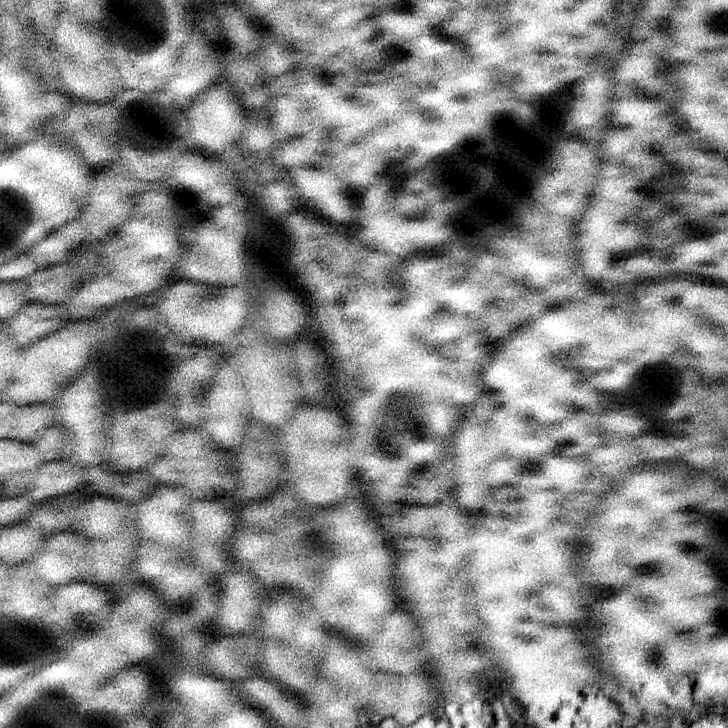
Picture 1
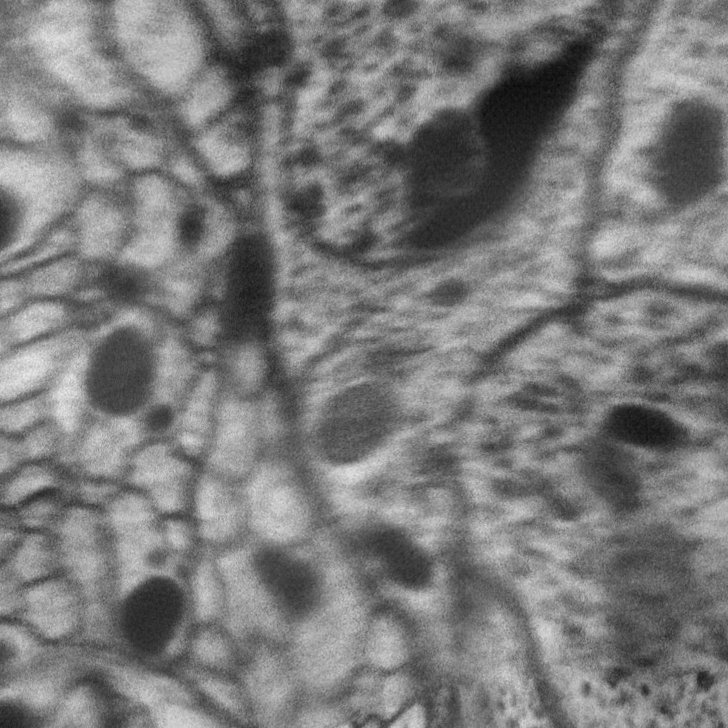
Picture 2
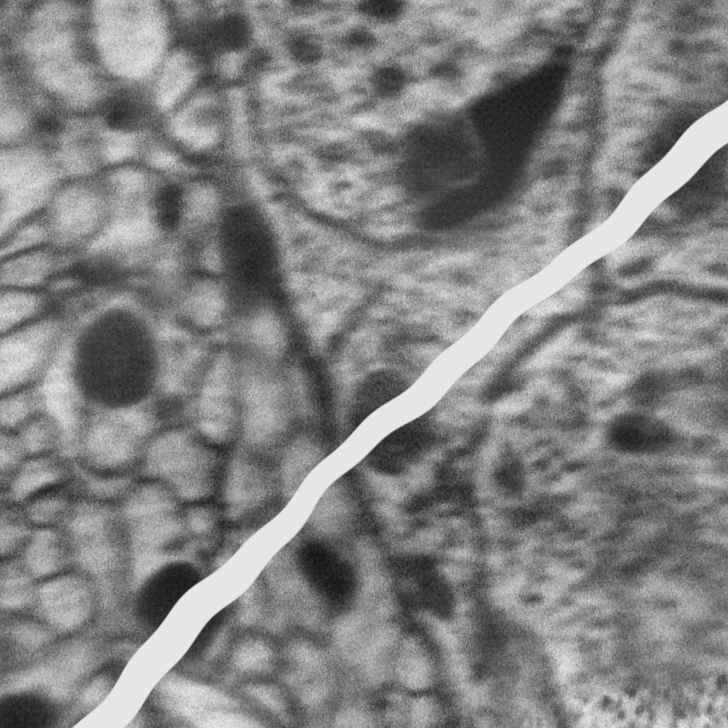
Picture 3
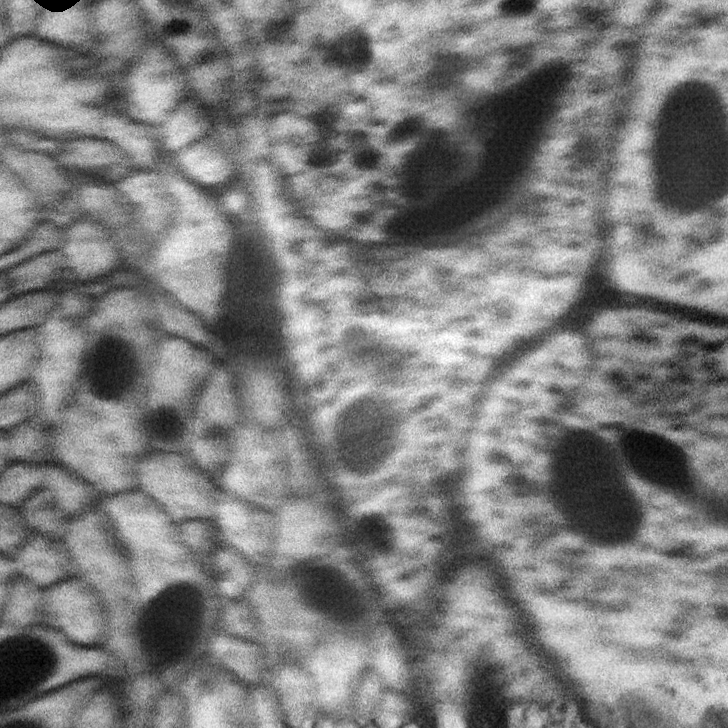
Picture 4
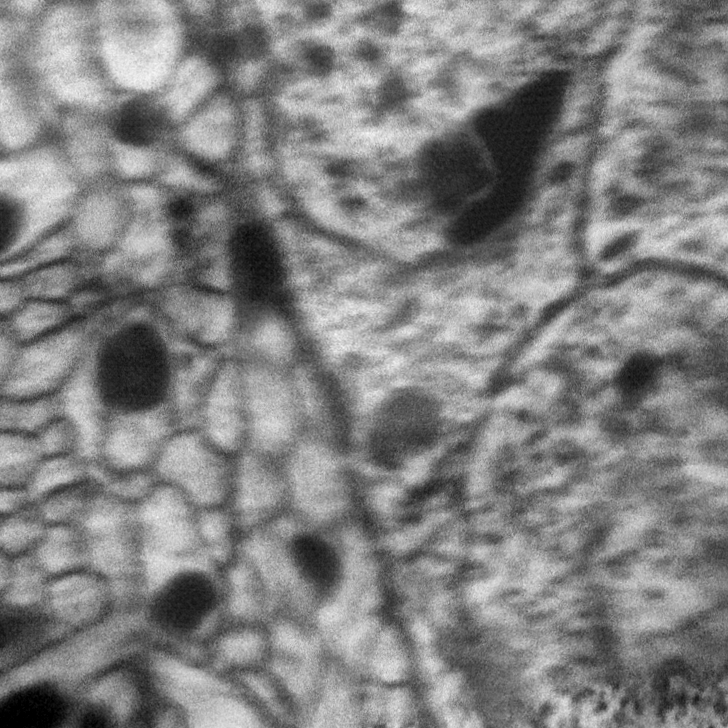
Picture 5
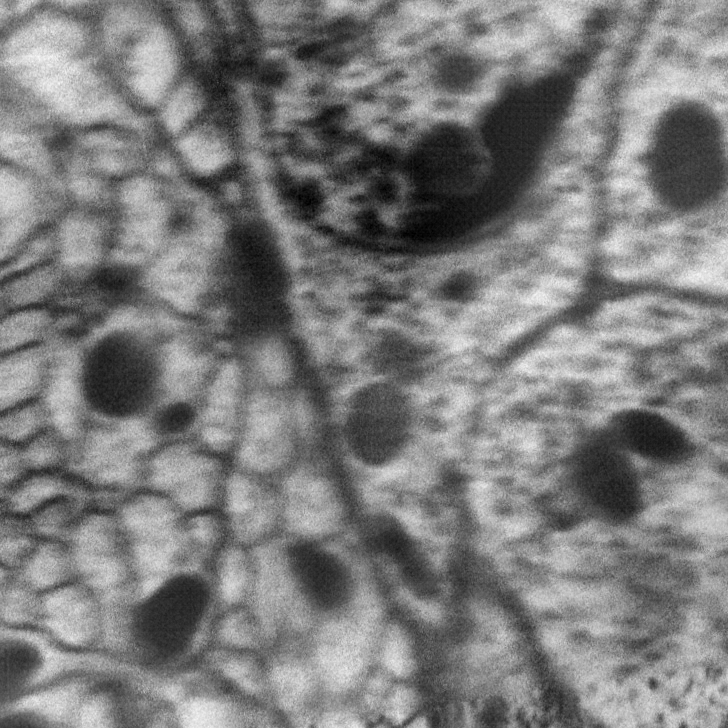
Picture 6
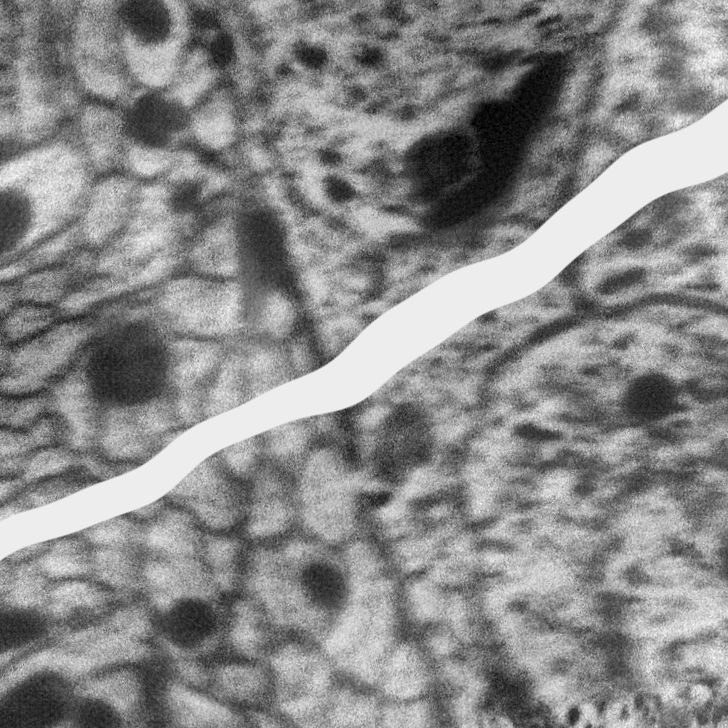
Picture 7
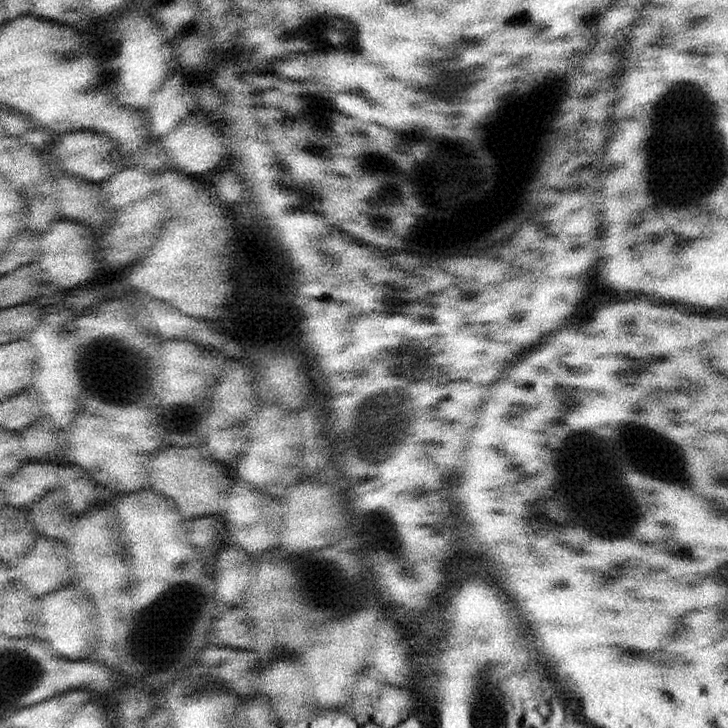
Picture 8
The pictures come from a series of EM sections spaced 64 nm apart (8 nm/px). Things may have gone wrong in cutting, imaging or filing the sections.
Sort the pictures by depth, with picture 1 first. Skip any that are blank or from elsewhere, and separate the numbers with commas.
1, 7, 5, 3, 2, 6, 8, 4

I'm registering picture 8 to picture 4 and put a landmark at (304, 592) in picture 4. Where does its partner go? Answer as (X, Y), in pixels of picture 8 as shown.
(304, 590)

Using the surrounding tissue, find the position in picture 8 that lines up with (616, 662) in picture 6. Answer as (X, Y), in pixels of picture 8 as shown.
(623, 671)

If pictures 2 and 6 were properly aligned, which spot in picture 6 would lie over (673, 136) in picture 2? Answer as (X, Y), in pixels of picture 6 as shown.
(670, 143)

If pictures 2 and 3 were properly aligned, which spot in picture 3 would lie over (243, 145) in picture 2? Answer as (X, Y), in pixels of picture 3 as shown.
(210, 126)

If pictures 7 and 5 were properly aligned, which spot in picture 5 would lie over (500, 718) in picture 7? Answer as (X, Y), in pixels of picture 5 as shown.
(473, 712)

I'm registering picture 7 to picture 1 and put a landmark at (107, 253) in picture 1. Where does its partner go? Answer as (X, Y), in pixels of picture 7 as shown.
(104, 254)

